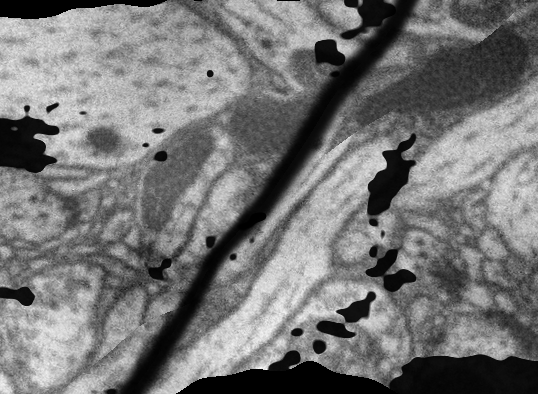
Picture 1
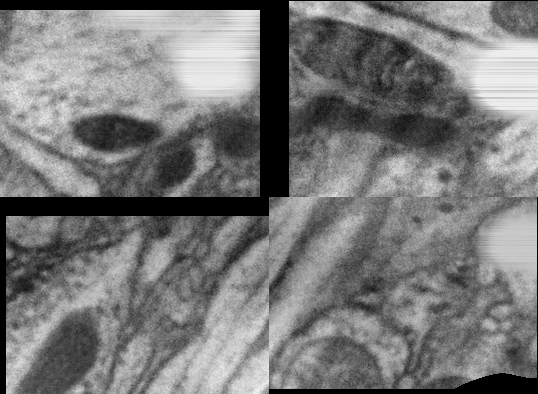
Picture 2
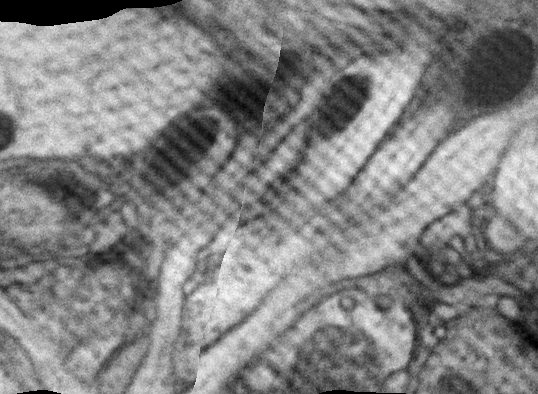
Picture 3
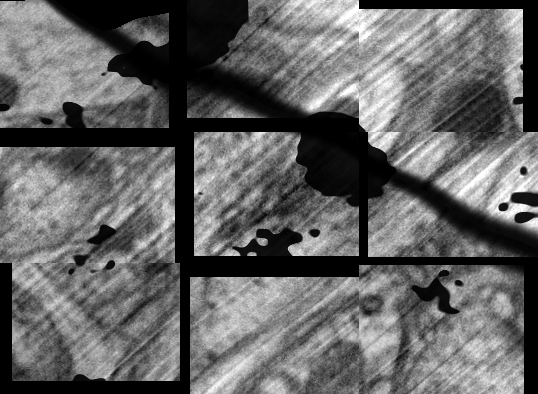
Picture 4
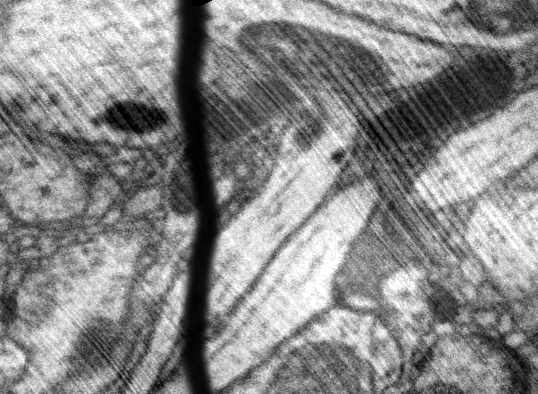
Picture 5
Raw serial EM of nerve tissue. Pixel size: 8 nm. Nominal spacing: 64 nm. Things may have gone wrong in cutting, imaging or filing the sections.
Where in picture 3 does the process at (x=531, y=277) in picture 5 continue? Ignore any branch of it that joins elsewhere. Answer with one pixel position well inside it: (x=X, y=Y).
(x=533, y=186)

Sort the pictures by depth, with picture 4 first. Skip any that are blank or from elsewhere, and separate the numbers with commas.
4, 3, 1, 5, 2

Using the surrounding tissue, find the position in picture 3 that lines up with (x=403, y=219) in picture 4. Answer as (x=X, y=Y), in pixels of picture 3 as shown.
(x=388, y=231)

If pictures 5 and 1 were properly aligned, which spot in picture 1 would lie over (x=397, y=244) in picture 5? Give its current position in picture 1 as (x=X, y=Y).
(x=411, y=217)

